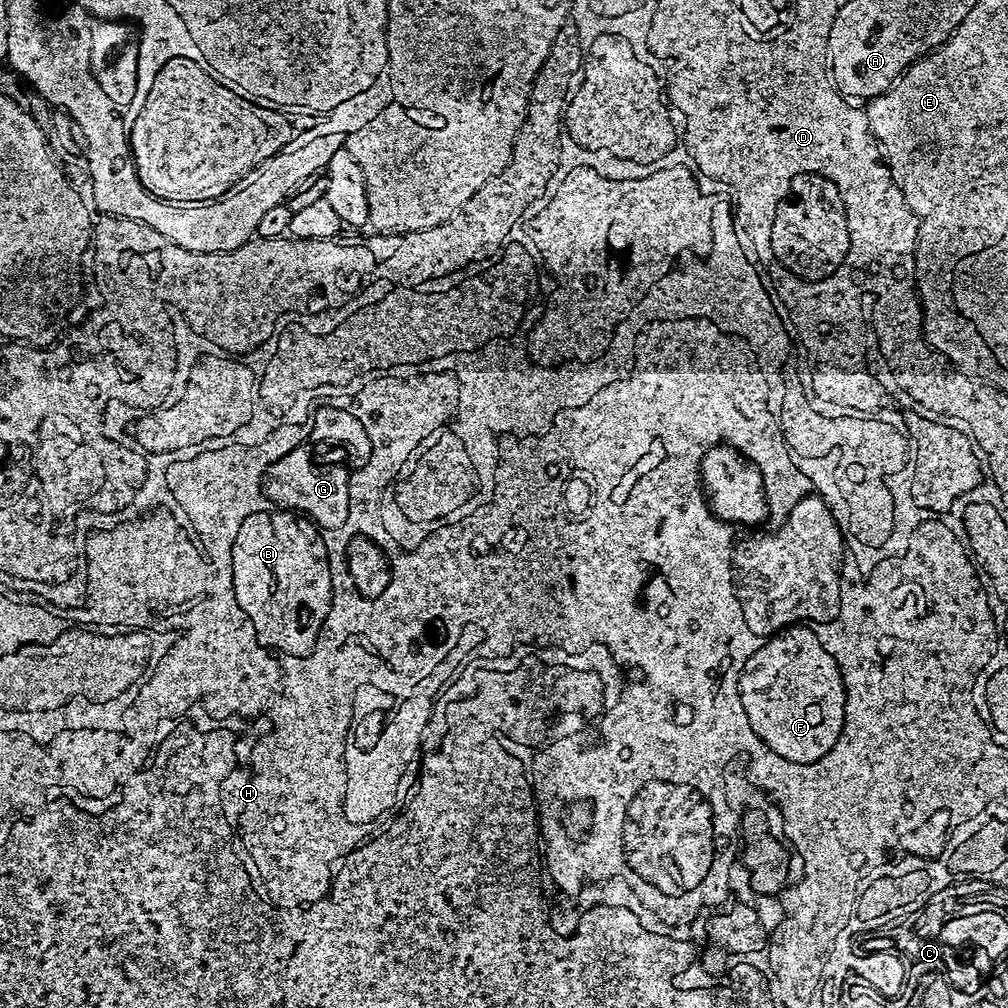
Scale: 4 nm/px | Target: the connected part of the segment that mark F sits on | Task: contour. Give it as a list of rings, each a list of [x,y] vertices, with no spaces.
[[[784,612],[784,620],[780,620],[780,624],[772,624],[768,632],[747,632],[746,636],[748,652],[741,651],[739,661],[760,667],[741,667],[734,676],[738,710],[746,722],[747,732],[756,736],[757,744],[776,760],[782,760],[783,764],[800,764],[804,768],[818,764],[820,760],[829,760],[838,740],[846,735],[844,692],[834,682],[834,674],[840,670],[840,660],[826,650],[828,644],[820,640],[820,632],[812,628],[812,620],[804,620],[804,616],[788,616],[788,612]]]

